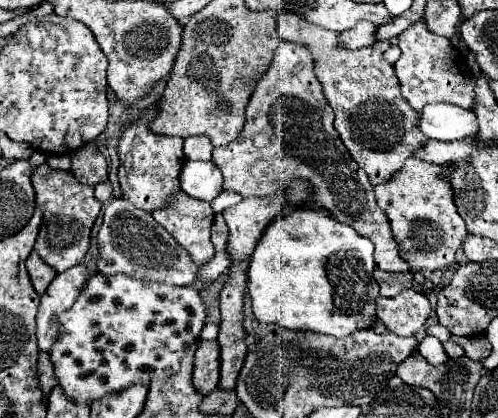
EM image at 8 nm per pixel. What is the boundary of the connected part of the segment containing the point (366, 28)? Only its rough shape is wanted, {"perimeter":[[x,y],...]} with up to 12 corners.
{"perimeter":[[361,20],[337,32],[339,48],[375,44],[377,26]]}

